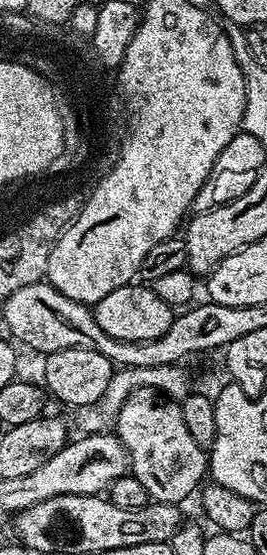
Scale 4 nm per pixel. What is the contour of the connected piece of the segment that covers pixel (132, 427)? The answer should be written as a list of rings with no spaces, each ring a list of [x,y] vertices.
[[[138,389],[132,395],[128,395],[124,407],[120,407],[116,436],[118,442],[126,448],[130,460],[129,472],[136,479],[140,479],[144,491],[148,491],[151,502],[181,506],[185,497],[195,496],[196,490],[203,484],[202,476],[207,476],[207,450],[201,449],[195,439],[192,439],[192,434],[184,423],[181,404],[175,398],[159,393],[156,389]]]

